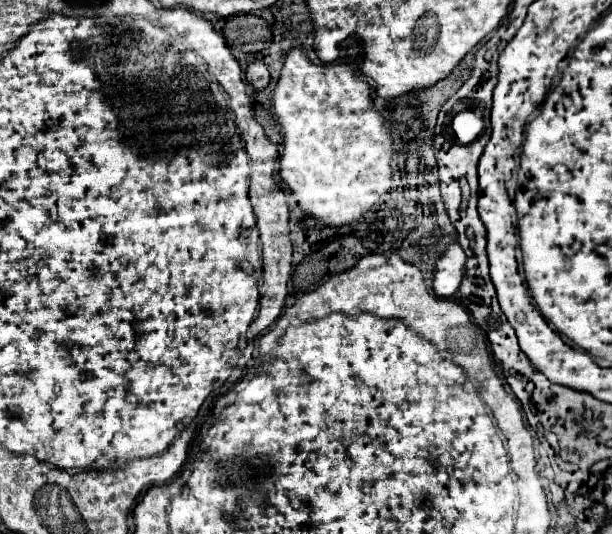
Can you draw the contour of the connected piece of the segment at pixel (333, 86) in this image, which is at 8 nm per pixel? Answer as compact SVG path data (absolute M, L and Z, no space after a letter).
M292 48L286 54L284 60L284 68L282 68L282 76L278 80L278 86L274 90L272 96L272 114L278 116L278 124L280 124L280 134L284 138L284 158L280 160L280 176L282 180L290 186L294 198L298 200L300 210L304 210L306 214L312 214L314 220L318 222L326 222L326 224L334 224L334 226L344 226L344 224L352 224L354 220L358 220L362 214L366 214L368 210L372 210L374 204L380 202L380 198L384 194L388 194L386 190L392 188L392 168L390 168L390 160L392 160L392 140L390 134L384 128L384 120L380 112L374 112L372 104L370 104L370 94L368 94L368 84L364 80L358 78L356 72L356 62L354 64L330 64L330 66L316 66L308 60L308 56L302 52L302 48Z

